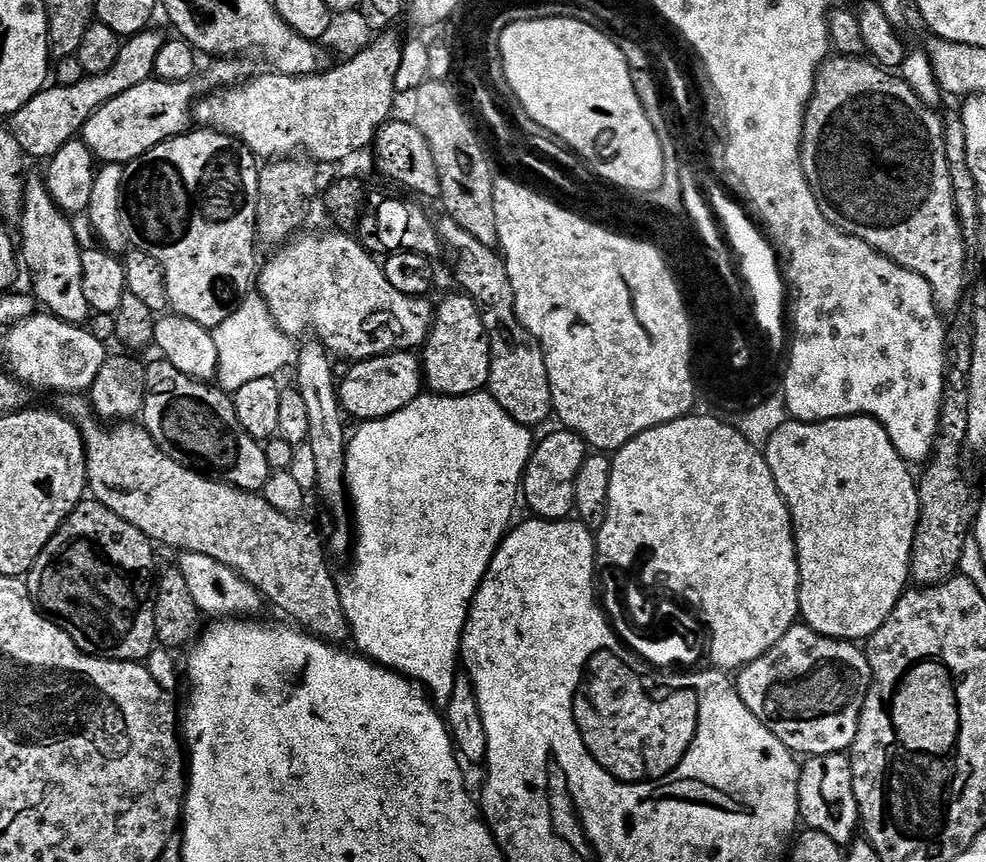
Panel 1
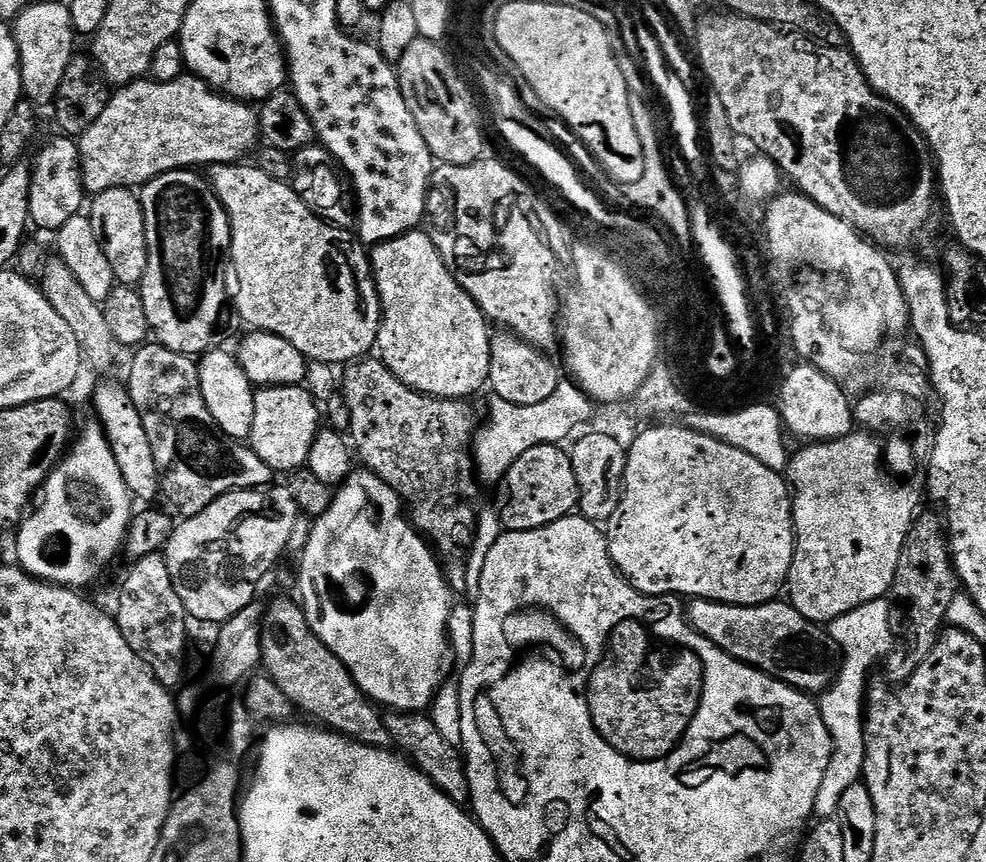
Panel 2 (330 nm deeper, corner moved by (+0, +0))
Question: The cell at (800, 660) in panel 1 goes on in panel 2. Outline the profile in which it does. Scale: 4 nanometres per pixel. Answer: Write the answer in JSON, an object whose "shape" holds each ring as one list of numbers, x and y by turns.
{"shape":[[696,598,687,605,686,619,694,631,742,663,786,682,799,692,823,694,834,681,834,664,832,668,827,660,829,633,798,614,791,603,780,603,738,606]]}

